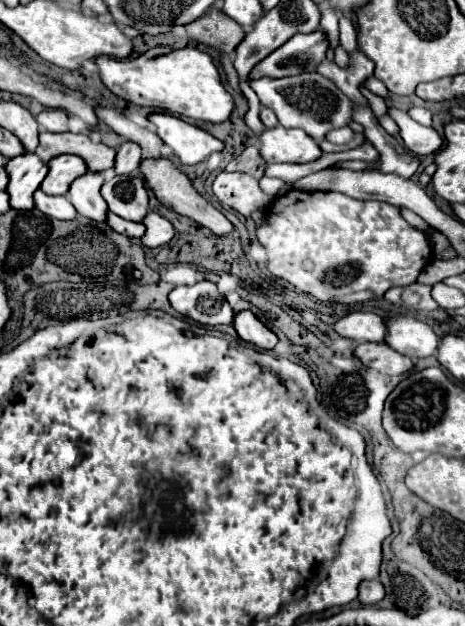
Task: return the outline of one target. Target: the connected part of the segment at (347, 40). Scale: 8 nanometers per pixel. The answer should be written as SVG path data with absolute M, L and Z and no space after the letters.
M341 16L339 18L339 30L341 30L341 46L347 54L355 52L357 50L357 34L355 34L355 28L351 24L351 20L347 16Z

